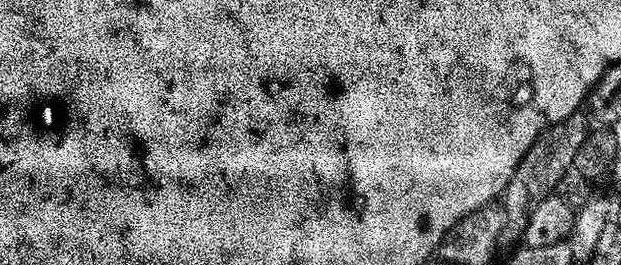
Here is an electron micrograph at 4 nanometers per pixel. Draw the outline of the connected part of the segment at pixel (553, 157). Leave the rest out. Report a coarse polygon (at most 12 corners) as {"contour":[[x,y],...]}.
{"contour":[[576,112],[542,130],[501,191],[526,215],[573,167],[589,133]]}

